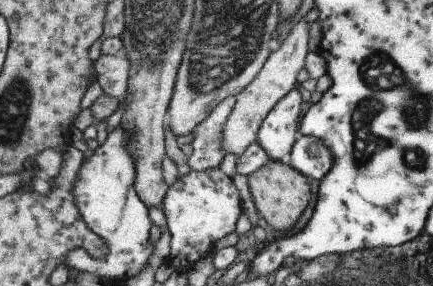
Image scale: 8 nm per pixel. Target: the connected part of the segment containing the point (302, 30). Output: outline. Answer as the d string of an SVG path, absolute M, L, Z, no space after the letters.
M306 18L294 27L285 41L273 49L269 58L264 62L259 74L237 96L236 103L223 129L223 146L227 153L243 154L247 146L257 138L261 123L276 102L281 100L297 84L297 73L304 68L305 56L309 52L307 47L310 23Z

